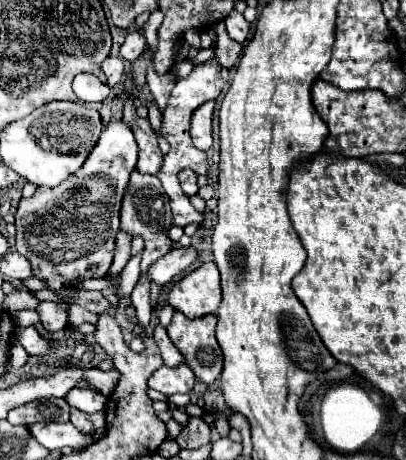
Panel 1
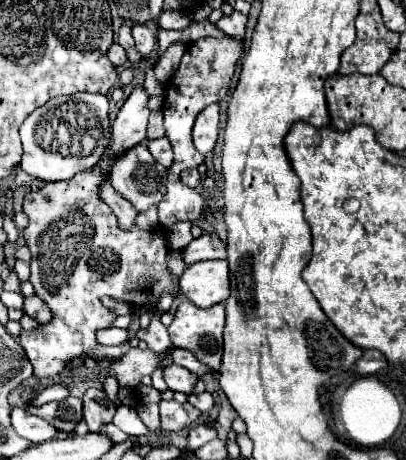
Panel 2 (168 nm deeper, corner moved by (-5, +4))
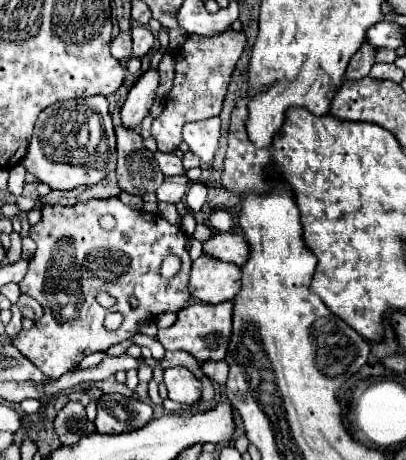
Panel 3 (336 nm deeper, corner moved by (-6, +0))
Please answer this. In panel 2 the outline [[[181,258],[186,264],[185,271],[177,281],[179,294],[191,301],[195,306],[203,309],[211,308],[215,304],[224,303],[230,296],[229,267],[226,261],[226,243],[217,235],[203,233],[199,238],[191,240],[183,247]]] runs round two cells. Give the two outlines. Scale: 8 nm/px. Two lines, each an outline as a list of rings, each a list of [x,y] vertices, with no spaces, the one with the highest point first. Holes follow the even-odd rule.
[[[205,232],[191,240],[180,252],[186,266],[204,260],[226,259],[226,243],[217,235]]]
[[[226,259],[204,260],[186,266],[177,281],[179,294],[203,309],[224,303],[230,296],[229,267]]]

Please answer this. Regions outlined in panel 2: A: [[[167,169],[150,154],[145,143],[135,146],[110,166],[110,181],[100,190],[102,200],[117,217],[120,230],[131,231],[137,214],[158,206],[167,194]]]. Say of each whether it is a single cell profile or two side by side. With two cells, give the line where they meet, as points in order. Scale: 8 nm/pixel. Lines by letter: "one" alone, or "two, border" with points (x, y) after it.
A: two, border (109, 182), (134, 207), (137, 213)

